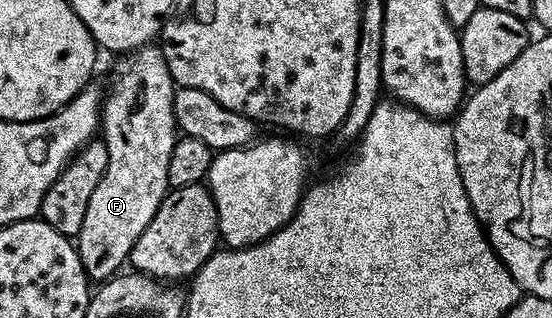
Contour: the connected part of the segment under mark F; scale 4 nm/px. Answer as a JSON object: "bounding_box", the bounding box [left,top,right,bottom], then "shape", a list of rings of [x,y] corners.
{"bounding_box":[74,44,178,284],"shape":[[[149,44],[129,50],[115,61],[116,71],[112,74],[112,87],[106,90],[106,97],[102,102],[102,141],[108,149],[106,172],[102,180],[98,180],[98,188],[94,188],[94,193],[90,196],[90,208],[86,208],[82,228],[74,242],[76,249],[80,251],[84,270],[96,284],[113,277],[123,267],[120,265],[123,262],[125,265],[131,259],[138,236],[142,236],[142,232],[146,232],[146,224],[154,220],[154,212],[158,212],[164,195],[170,189],[170,152],[178,137],[174,120],[174,96],[178,87],[172,81],[166,56],[160,51],[159,45]]]}

